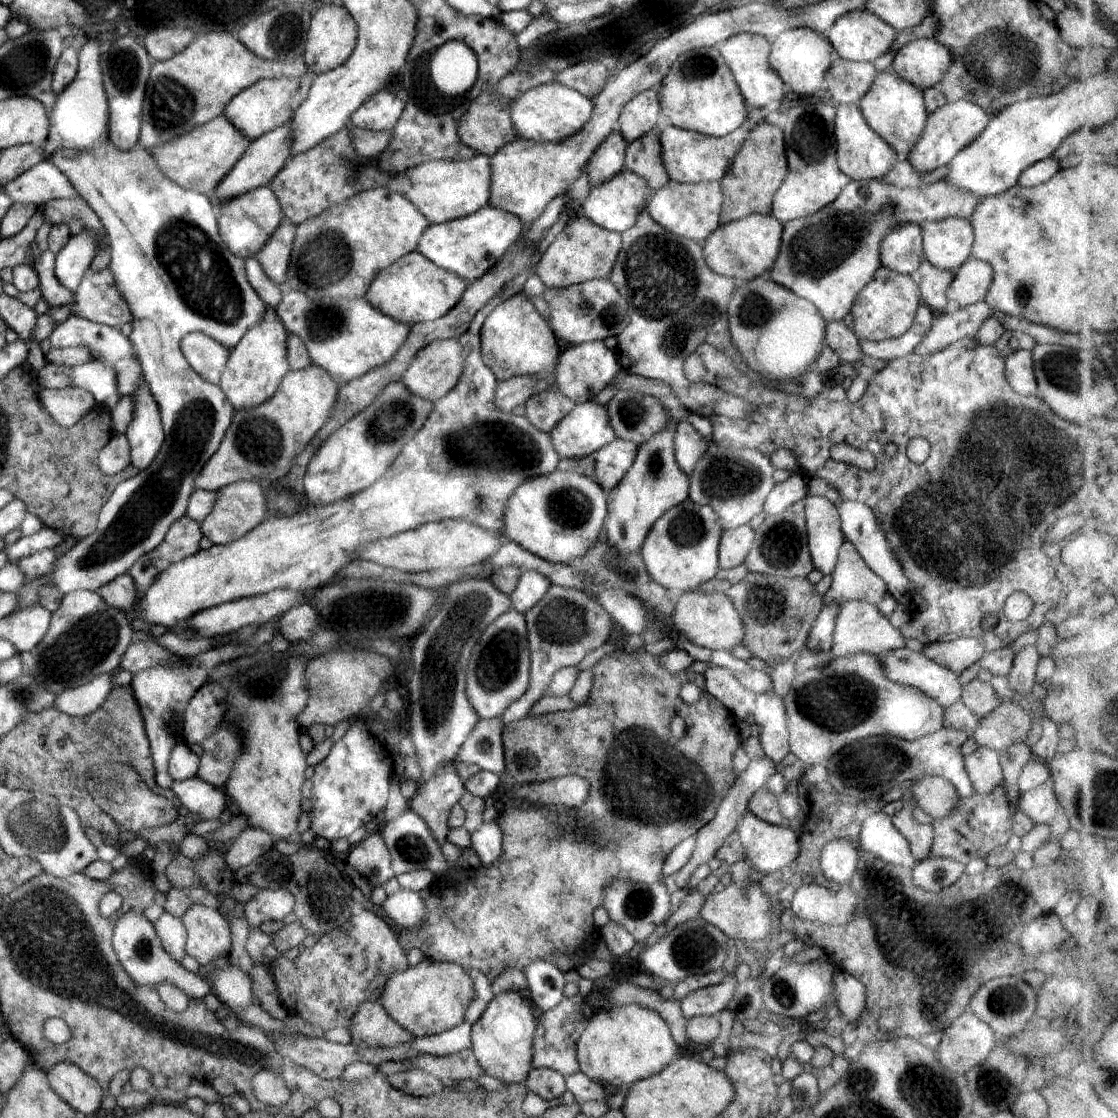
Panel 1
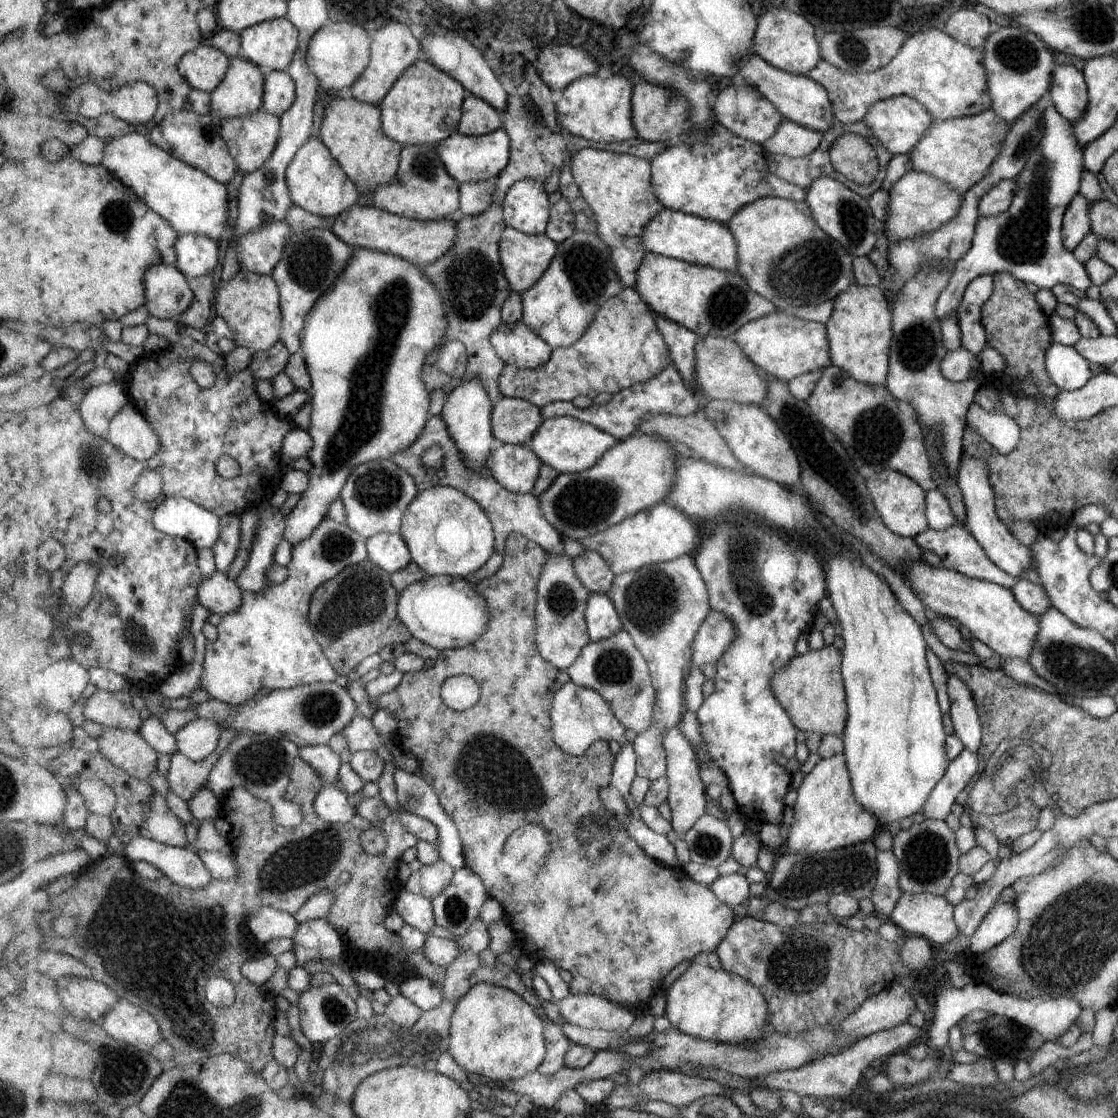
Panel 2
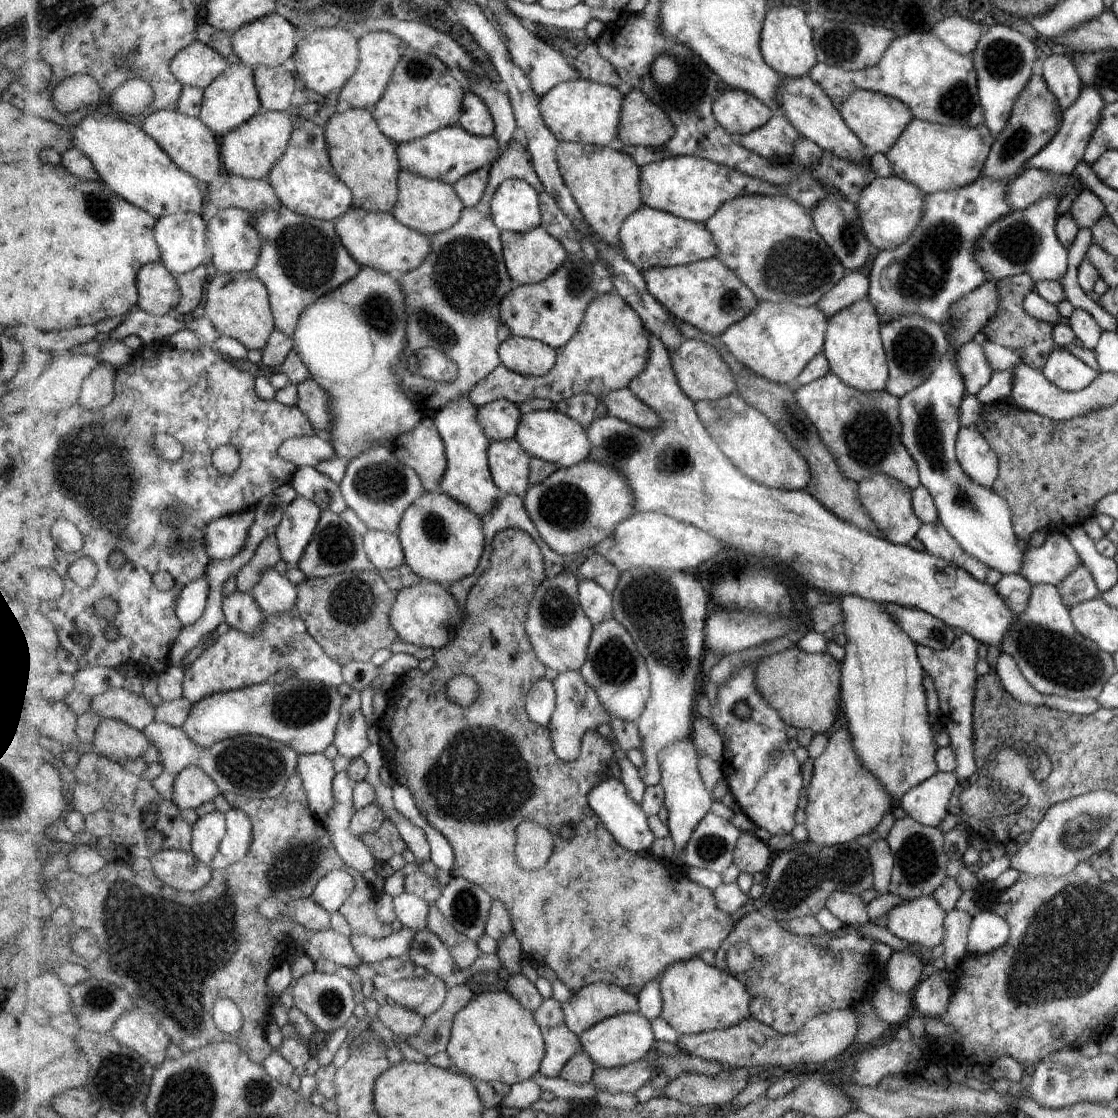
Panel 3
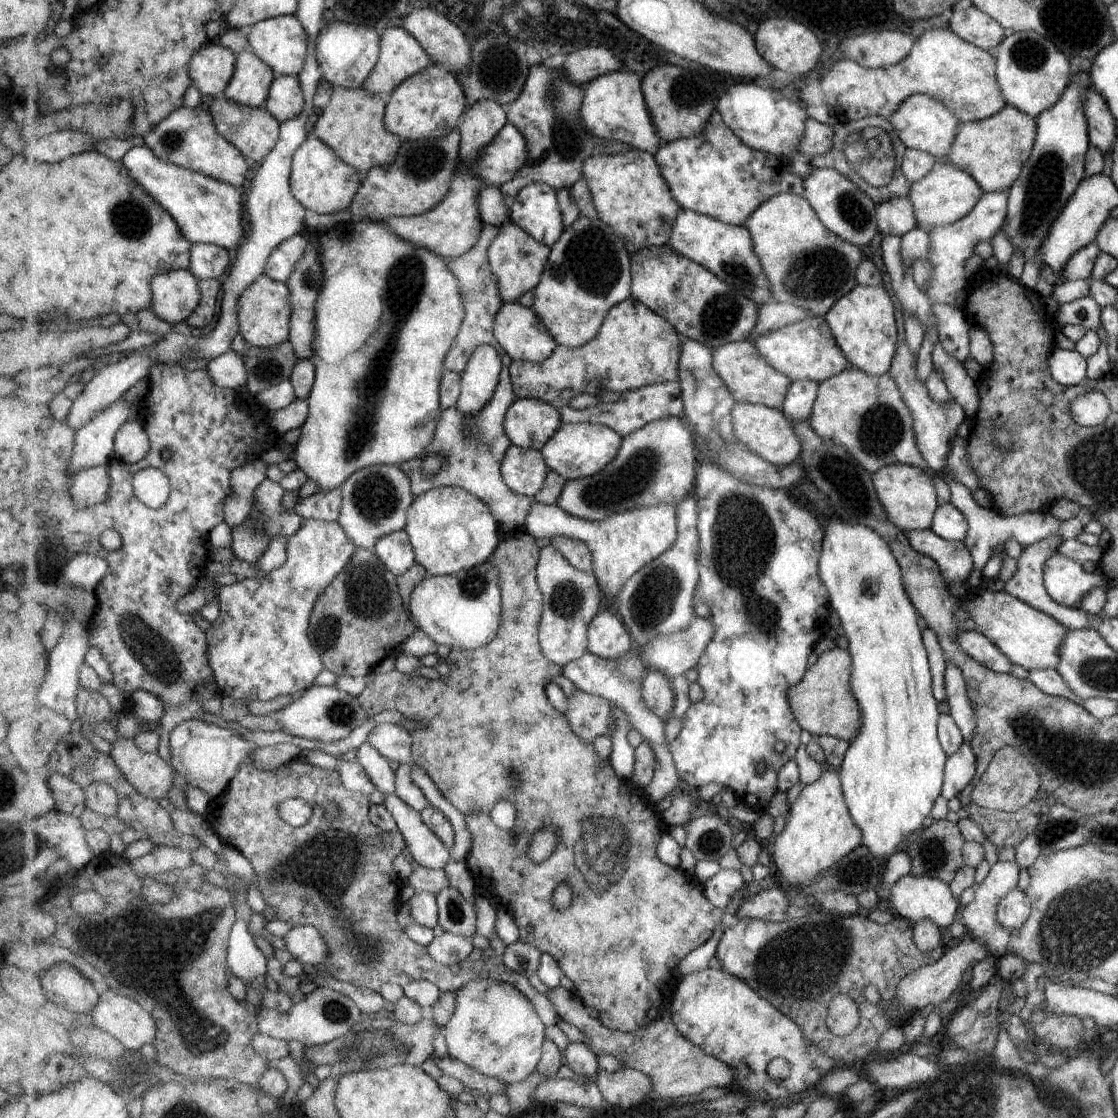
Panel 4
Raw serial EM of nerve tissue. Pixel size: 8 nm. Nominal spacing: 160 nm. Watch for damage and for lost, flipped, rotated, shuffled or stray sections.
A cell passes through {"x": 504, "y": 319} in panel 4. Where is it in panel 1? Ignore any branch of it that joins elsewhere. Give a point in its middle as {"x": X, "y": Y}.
{"x": 580, "y": 371}

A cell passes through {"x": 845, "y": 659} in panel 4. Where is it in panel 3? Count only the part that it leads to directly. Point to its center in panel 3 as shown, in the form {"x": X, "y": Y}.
{"x": 804, "y": 687}

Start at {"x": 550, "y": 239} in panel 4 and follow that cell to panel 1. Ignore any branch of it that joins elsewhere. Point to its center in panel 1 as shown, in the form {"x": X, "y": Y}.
{"x": 612, "y": 205}

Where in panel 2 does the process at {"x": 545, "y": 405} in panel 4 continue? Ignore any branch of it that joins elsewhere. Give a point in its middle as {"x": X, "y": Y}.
{"x": 515, "y": 421}

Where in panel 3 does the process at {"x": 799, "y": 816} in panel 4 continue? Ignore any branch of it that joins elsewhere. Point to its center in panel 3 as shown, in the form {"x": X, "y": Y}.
{"x": 845, "y": 801}

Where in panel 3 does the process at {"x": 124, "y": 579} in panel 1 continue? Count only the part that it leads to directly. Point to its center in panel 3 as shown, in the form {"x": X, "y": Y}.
{"x": 1016, "y": 591}

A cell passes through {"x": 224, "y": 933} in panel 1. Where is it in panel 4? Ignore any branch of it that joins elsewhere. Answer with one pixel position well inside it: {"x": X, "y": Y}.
{"x": 916, "y": 898}

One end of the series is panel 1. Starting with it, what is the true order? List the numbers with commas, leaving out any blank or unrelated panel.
1, 3, 2, 4

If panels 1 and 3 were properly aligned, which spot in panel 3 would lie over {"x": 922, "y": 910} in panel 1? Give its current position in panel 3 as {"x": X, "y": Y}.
{"x": 195, "y": 910}

